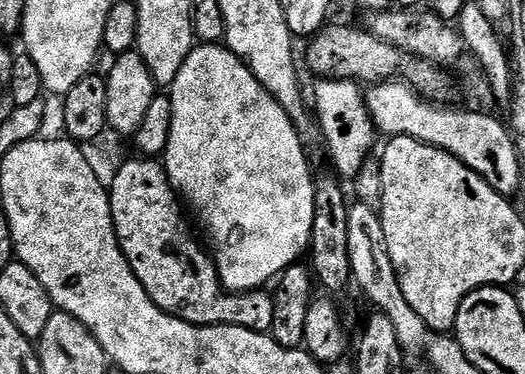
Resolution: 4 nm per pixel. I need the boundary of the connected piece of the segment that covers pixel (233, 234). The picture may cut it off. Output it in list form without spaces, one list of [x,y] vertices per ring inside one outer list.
[[[195,46],[189,57],[184,61],[180,73],[176,73],[176,81],[168,89],[168,94],[172,105],[172,129],[164,152],[164,166],[166,175],[170,178],[170,185],[184,200],[185,206],[187,208],[190,206],[198,214],[198,219],[202,222],[202,227],[206,230],[207,237],[214,242],[212,258],[214,266],[218,269],[218,279],[223,288],[231,293],[254,293],[257,287],[264,286],[269,279],[271,281],[277,280],[283,271],[295,266],[301,260],[298,258],[301,255],[303,258],[310,246],[312,221],[314,220],[314,184],[316,175],[315,172],[310,172],[310,163],[306,160],[307,148],[302,142],[301,135],[292,125],[286,110],[262,88],[260,81],[256,81],[254,74],[225,46]]]

